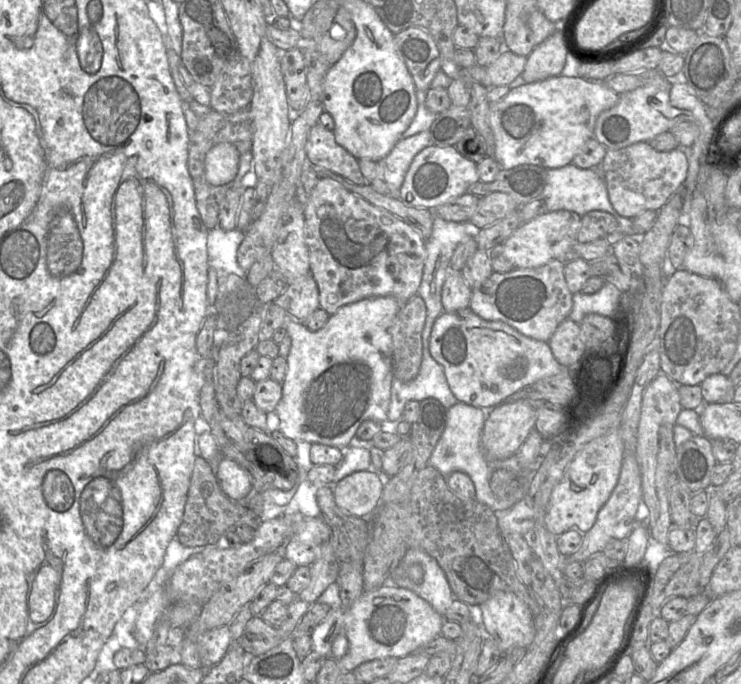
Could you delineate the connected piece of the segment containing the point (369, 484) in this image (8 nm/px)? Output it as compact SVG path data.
M359 471L343 478L336 485L330 484L333 490L337 506L345 513L356 517L362 517L369 523L372 522L372 516L380 506L385 477L382 473Z

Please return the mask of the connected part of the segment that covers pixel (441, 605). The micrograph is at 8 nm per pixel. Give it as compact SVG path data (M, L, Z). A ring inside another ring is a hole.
M414 548L407 551L399 565L404 565L406 568L413 564L420 564L423 567L423 581L416 584L408 578L399 578L395 580L394 585L414 592L444 617L455 600L445 572L432 556Z

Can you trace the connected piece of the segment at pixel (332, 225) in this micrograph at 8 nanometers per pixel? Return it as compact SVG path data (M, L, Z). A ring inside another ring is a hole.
M331 178L318 179L303 209L310 273L318 287L320 308L330 316L339 308L366 298L391 296L403 305L417 295L425 260L425 241L407 223Z

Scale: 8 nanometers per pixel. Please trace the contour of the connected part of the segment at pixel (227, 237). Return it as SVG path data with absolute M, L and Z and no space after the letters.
M219 226L211 229L208 234L207 249L209 267L215 268L220 276L236 274L245 276L237 260L237 253L245 232L237 230L224 230Z

